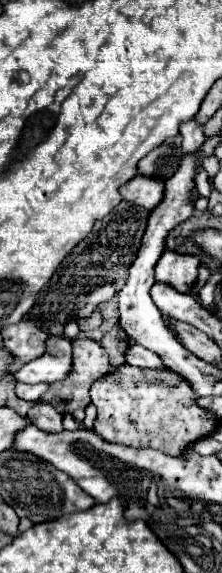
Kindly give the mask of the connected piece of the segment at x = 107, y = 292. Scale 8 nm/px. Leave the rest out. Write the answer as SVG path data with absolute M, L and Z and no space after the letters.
M102 286L102 290L94 290L94 294L90 294L90 302L88 302L88 306L80 312L80 318L88 318L88 316L96 310L96 306L108 302L108 300L114 296L114 292L116 292L114 286Z

